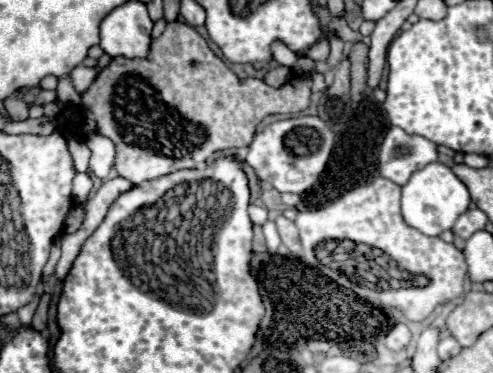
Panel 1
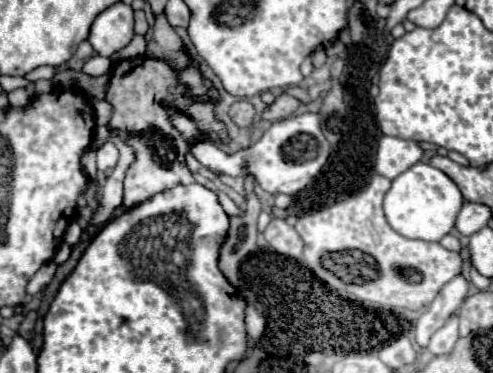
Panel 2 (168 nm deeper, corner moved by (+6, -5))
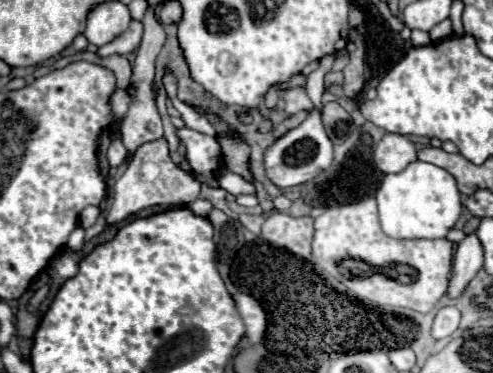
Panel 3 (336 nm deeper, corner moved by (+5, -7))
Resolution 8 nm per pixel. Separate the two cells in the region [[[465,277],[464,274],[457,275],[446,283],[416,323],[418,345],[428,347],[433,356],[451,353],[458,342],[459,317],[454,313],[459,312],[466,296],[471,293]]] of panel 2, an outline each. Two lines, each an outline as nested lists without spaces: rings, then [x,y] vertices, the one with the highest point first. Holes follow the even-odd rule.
[[[464,274],[457,275],[446,283],[430,307],[420,315],[416,323],[416,341],[420,347],[428,347],[432,335],[446,324],[450,316],[459,312],[466,296],[471,293],[465,277]]]
[[[450,316],[445,325],[432,335],[428,349],[433,356],[447,355],[458,342],[459,317]]]

